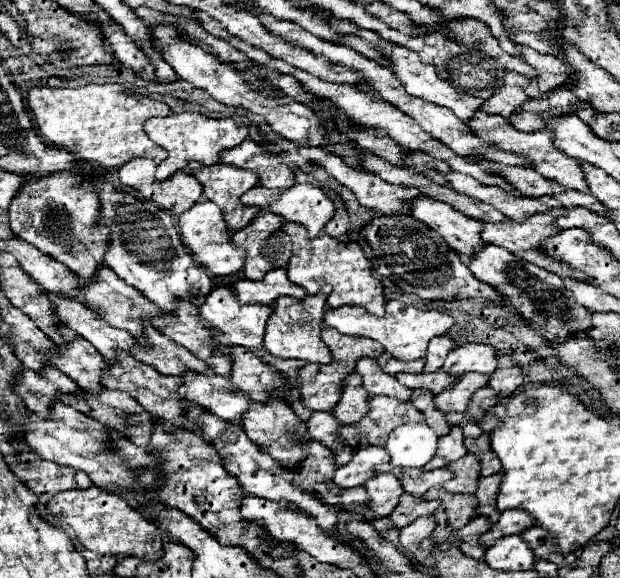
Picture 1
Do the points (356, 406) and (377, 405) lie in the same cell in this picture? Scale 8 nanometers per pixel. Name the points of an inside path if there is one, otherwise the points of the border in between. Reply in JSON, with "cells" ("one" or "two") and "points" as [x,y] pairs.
{"cells":"two","points":[[341,425],[355,424],[357,421],[360,421],[365,416],[365,413],[368,413],[367,399],[371,395]]}

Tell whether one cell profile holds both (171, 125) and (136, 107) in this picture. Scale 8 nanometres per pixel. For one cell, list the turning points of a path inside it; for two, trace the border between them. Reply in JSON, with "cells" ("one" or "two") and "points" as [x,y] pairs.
{"cells":"two","points":[[168,153],[164,148],[150,140],[148,134],[144,132],[143,125],[151,117],[166,117],[171,114]]}

